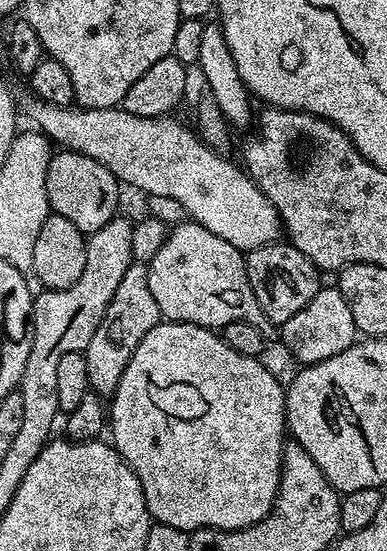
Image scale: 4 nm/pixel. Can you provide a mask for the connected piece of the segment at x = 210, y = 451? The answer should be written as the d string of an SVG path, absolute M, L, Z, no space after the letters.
M162 321L138 341L138 349L130 357L130 365L122 373L122 381L118 381L118 389L110 396L110 442L116 452L128 462L132 472L142 485L144 500L148 506L149 516L157 523L174 525L174 529L186 532L197 531L203 527L219 531L241 531L267 515L272 514L276 505L276 494L280 484L280 471L284 467L284 444L286 442L286 424L284 422L283 382L279 383L257 357L246 357L230 345L215 330L199 327L193 323L170 323Z

